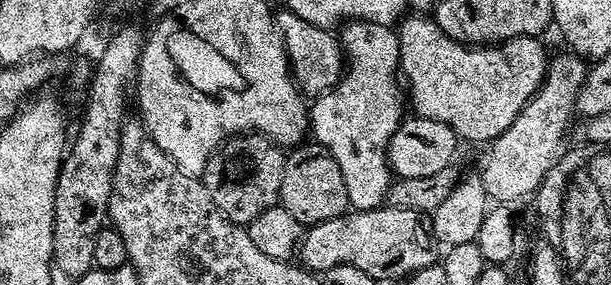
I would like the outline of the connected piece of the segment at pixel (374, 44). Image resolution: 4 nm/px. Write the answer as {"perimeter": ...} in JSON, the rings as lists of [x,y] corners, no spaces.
{"perimeter":[[[353,20],[339,30],[338,36],[346,58],[344,76],[333,89],[311,102],[310,133],[316,136],[315,144],[330,151],[334,163],[342,170],[349,206],[356,211],[379,209],[385,204],[394,180],[392,166],[388,164],[388,144],[406,117],[400,39],[397,30],[389,25]]]}

